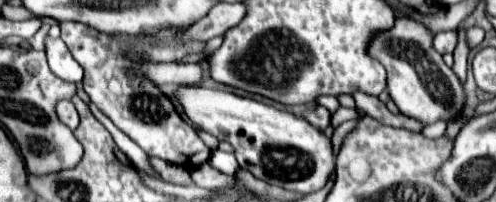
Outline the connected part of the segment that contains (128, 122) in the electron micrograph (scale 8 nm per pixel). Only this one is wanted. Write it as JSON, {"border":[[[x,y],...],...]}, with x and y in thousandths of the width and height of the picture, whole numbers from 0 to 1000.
{"border":[[[129,104],[121,114],[125,203],[149,272],[149,292],[169,342],[169,450],[181,470],[181,500],[242,639],[250,649],[270,708],[278,708],[298,767],[323,777],[351,817],[399,827],[423,787],[423,738],[403,688],[395,629],[371,609],[359,569],[347,490],[331,470],[302,391],[278,371],[262,322],[266,292],[250,282],[246,252],[282,252],[286,312],[351,312],[371,292],[383,262],[407,262],[415,213],[387,203],[367,213],[359,183],[379,134],[343,134],[327,144],[310,173],[242,173],[242,163],[202,163],[169,114]]]}

